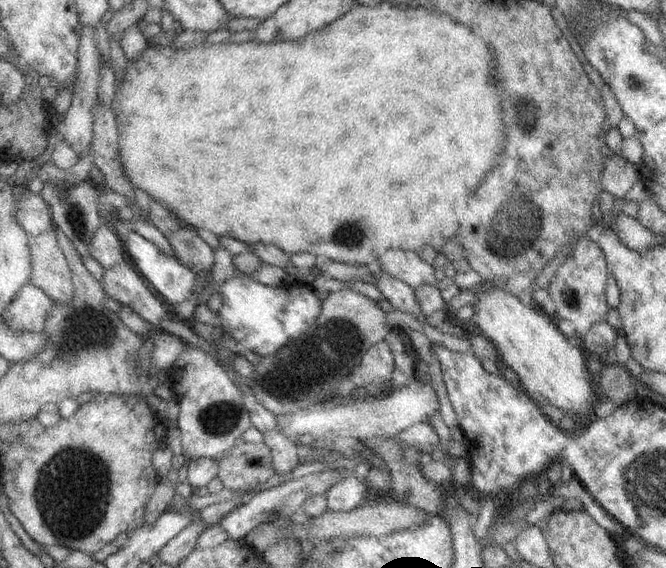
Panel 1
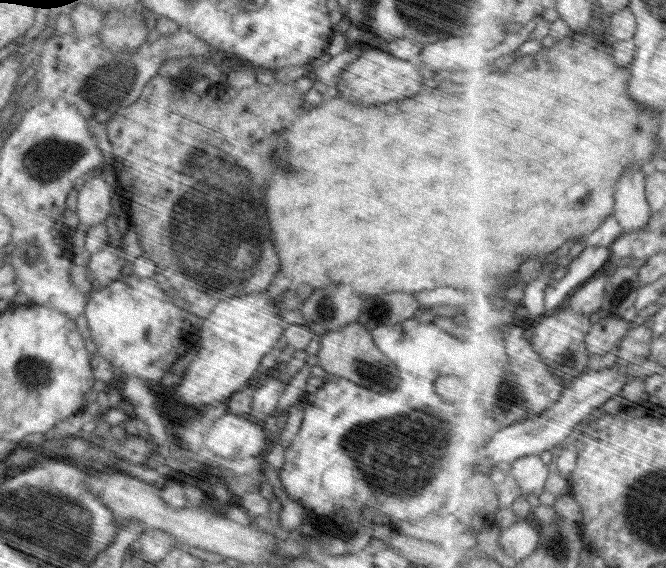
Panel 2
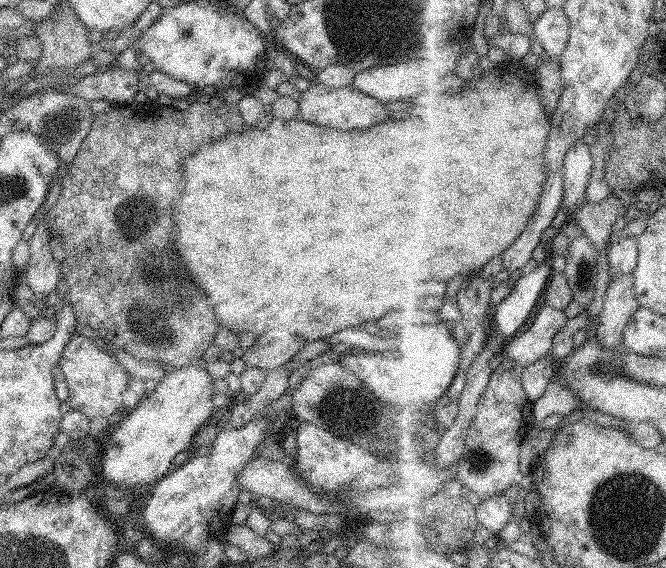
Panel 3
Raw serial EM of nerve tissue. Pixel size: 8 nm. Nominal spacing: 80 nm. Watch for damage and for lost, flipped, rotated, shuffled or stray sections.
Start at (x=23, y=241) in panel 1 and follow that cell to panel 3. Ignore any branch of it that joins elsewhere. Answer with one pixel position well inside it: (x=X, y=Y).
(x=656, y=288)

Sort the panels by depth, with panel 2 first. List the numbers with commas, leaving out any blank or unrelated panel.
2, 3, 1

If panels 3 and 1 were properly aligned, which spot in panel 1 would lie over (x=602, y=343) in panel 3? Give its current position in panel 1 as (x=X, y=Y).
(x=79, y=312)

